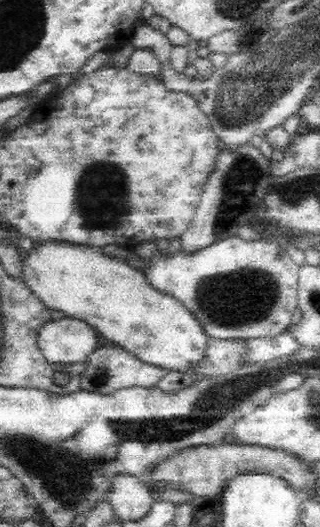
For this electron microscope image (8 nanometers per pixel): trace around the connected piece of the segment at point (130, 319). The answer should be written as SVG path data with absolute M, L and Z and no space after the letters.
M40 239L34 240L32 247L30 249L24 249L20 253L21 247L18 247L19 251L19 271L16 272L16 278L20 280L22 285L26 286L26 289L30 290L30 293L34 294L34 297L39 300L48 310L56 310L59 312L64 312L67 316L72 318L82 319L95 325L97 330L104 335L104 340L106 342L116 344L123 349L128 350L131 354L134 354L136 357L139 357L142 361L146 363L151 363L152 365L168 368L170 370L182 371L190 367L194 362L198 361L202 357L202 353L206 349L206 343L209 340L206 335L202 334L202 328L196 320L183 306L182 303L179 303L176 299L172 299L170 296L164 294L157 287L154 287L154 284L150 282L150 277L148 277L146 272L141 271L140 269L134 269L132 265L128 265L124 260L116 259L116 257L110 257L104 255L101 249L98 249L94 246L86 246L85 244L78 245L71 242L62 242L58 239Z

